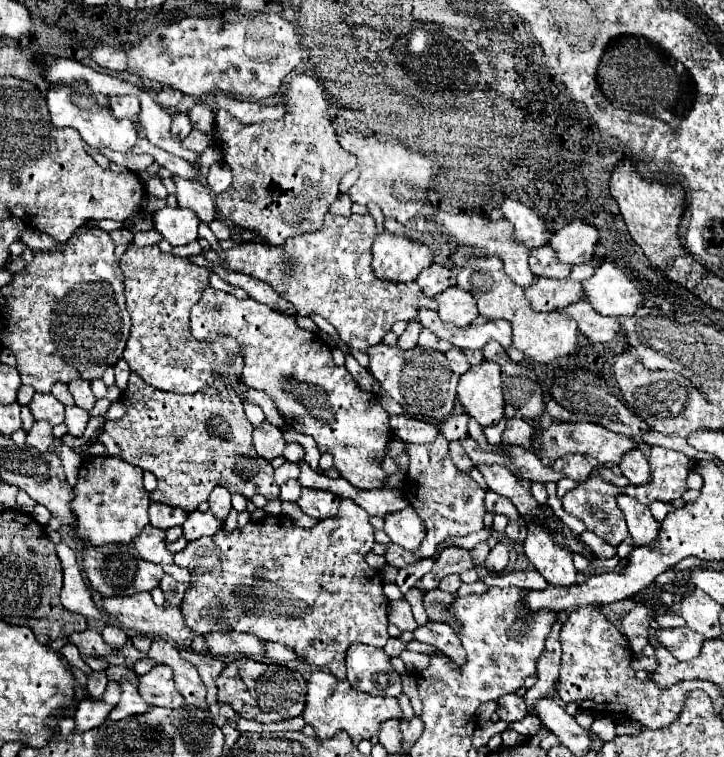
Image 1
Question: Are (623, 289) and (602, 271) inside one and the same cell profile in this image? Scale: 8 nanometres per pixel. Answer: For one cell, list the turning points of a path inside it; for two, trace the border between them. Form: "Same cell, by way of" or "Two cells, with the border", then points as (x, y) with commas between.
Same cell, by way of (608, 286)

